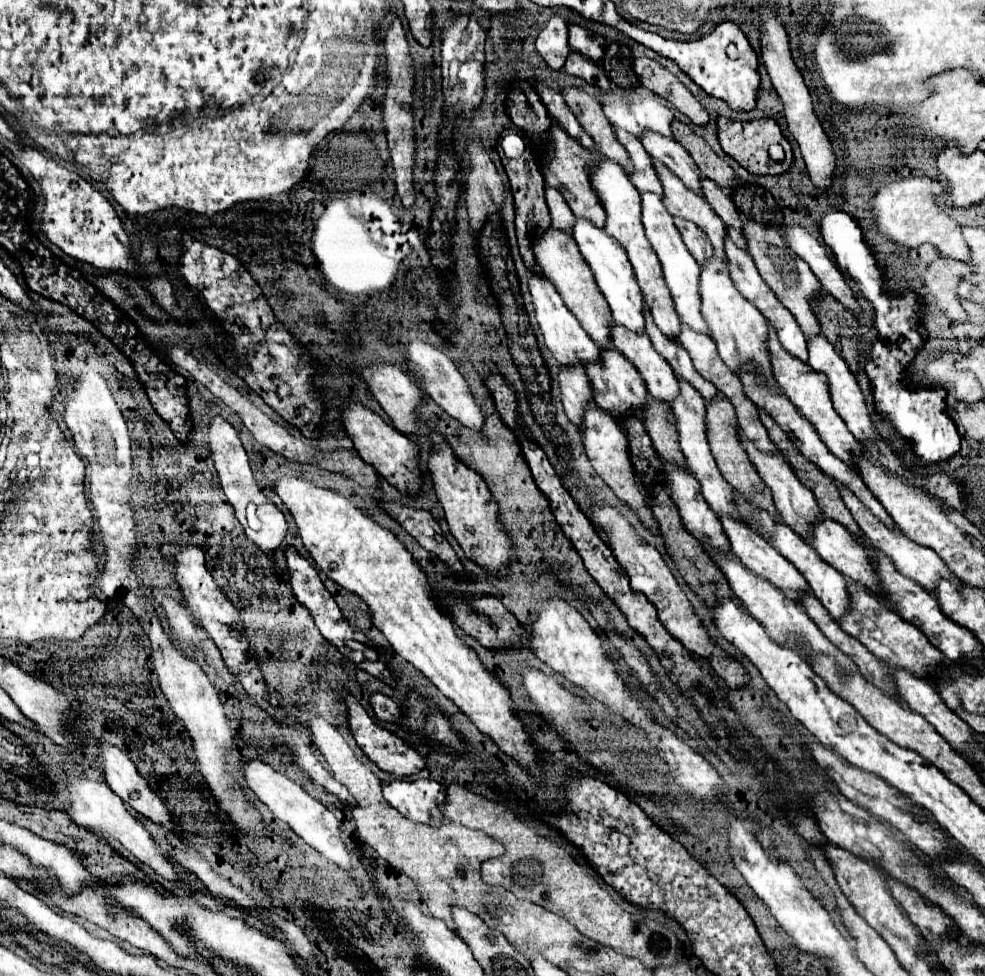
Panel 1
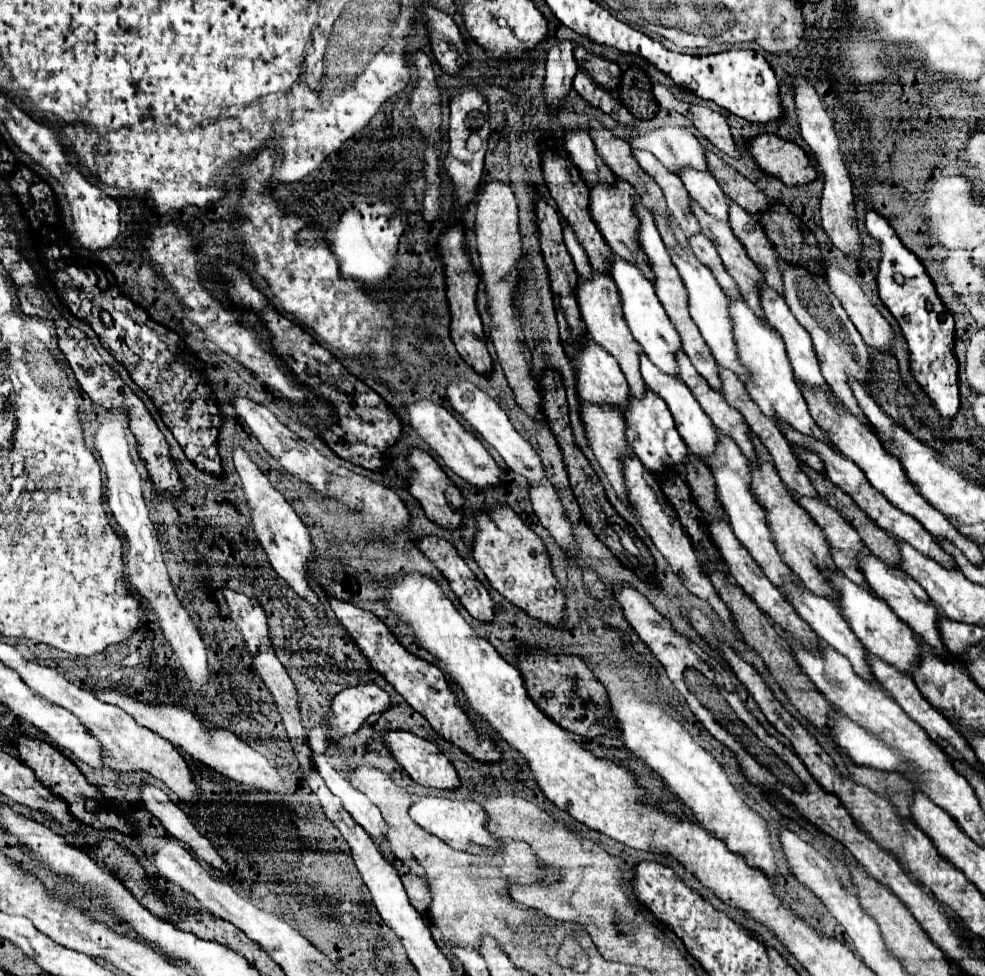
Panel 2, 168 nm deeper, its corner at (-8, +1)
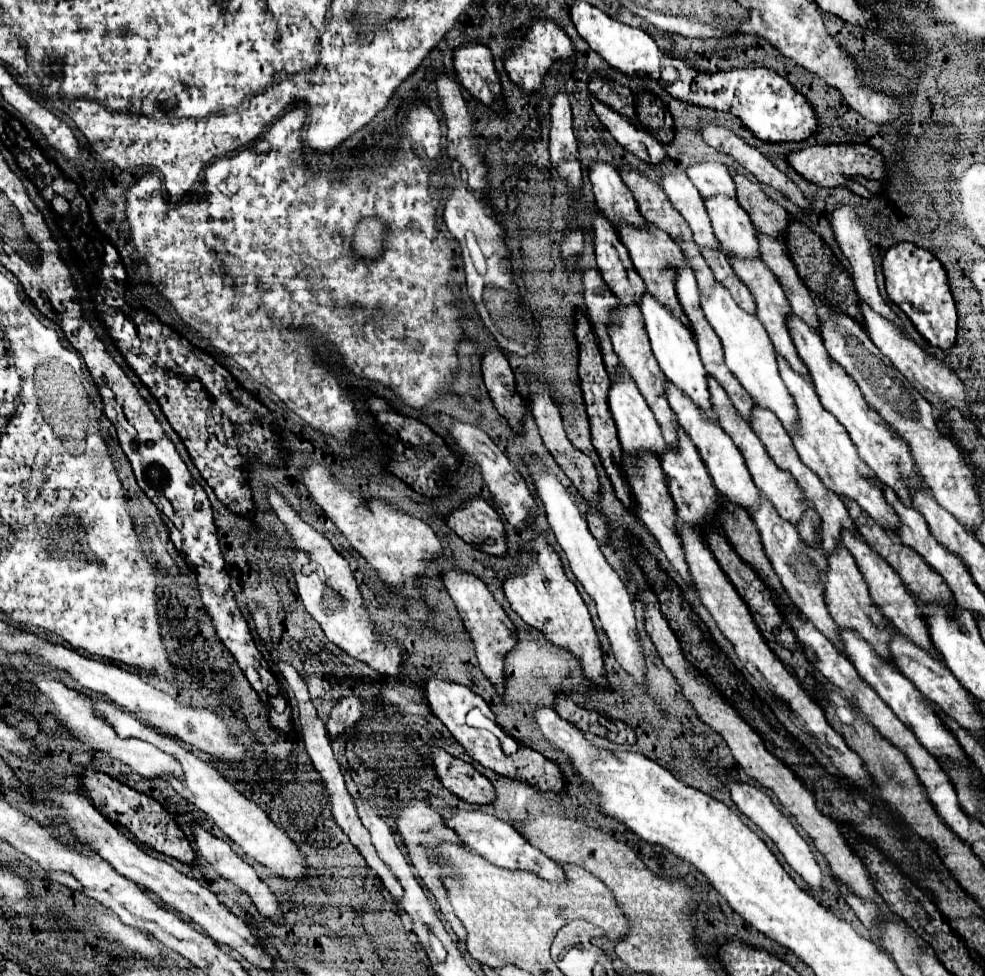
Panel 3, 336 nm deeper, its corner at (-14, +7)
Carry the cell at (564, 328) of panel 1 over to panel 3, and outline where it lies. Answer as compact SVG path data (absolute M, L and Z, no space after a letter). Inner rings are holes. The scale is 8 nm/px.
M620 367L620 371L610 381L608 407L610 407L610 413L614 417L622 449L626 449L626 451L640 451L640 447L648 447L654 455L660 455L666 449L666 441L660 435L660 427L658 427L658 423L656 423L656 419L654 419L648 403L640 395L634 379L622 367Z

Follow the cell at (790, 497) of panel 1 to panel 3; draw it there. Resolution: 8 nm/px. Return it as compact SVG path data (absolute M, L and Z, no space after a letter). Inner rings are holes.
M844 529L842 531L842 545L856 559L856 565L858 565L860 573L864 575L864 581L868 583L870 597L878 605L882 615L894 627L900 627L900 631L908 631L908 635L912 635L912 639L916 639L916 643L920 643L920 647L928 647L932 651L932 643L928 643L928 631L924 631L924 619L920 619L920 607L916 607L916 599L912 595L908 595L908 589L904 587L900 575L896 575L896 571L892 567L888 567L888 563L862 539L862 535L858 535L858 531Z

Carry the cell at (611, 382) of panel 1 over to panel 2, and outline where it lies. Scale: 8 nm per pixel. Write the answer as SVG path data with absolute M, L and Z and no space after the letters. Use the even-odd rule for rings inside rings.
M646 389L642 399L632 397L628 409L624 411L624 419L628 423L628 427L626 427L628 443L634 449L636 457L642 461L642 465L646 465L646 469L652 469L650 473L656 473L656 477L662 477L662 473L666 473L670 469L678 471L680 467L684 467L684 461L688 459L690 451L676 431L674 419L670 417L666 403L656 393Z

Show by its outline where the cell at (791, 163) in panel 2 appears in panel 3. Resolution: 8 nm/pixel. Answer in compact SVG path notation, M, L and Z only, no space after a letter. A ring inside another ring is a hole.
M808 145L806 149L790 151L786 159L790 167L796 173L800 173L806 181L820 187L846 185L856 195L862 195L862 197L872 197L876 193L876 181L878 183L886 181L882 155L868 145Z

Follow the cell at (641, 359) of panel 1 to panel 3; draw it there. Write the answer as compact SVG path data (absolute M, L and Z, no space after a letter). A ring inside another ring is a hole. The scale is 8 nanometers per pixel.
M666 381L664 385L664 393L666 393L666 399L672 407L672 411L676 413L678 417L678 423L682 425L682 429L690 435L692 443L696 445L712 481L714 481L714 487L724 495L728 497L730 501L738 503L738 505L744 505L744 509L752 509L752 503L756 503L756 495L758 495L758 487L754 485L752 481L752 475L748 473L748 467L746 467L746 461L742 457L742 453L738 451L738 447L734 445L734 441L722 431L722 427L712 421L710 417L704 415L704 411L692 401L688 399L688 395L684 391L676 391L678 387L670 381Z

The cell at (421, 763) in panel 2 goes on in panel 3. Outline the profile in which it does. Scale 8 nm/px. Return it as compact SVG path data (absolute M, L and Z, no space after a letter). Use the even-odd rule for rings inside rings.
M430 745L432 767L440 779L440 783L450 789L462 801L472 805L488 805L492 803L492 783L480 775L470 763L452 757L444 749Z

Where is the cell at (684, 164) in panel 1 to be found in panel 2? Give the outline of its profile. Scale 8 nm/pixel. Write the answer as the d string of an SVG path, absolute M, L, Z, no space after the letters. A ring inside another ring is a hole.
M684 169L680 173L680 179L686 191L690 193L692 201L696 201L706 213L710 213L718 221L728 223L728 197L710 173Z

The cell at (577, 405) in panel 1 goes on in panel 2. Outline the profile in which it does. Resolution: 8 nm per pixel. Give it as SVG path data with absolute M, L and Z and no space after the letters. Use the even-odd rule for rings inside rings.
M584 403L580 409L582 415L582 423L584 423L584 431L588 437L588 443L598 459L598 463L602 465L610 485L614 487L618 499L626 505L626 485L622 485L622 453L630 453L628 441L626 441L626 421L624 415L618 409L608 409L608 407L598 407L592 403Z

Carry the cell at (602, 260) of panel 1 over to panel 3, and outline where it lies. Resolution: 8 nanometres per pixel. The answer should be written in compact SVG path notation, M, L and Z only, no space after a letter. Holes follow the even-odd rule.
M648 291L640 297L640 311L644 317L644 327L646 333L650 337L650 345L652 345L652 353L660 365L660 369L664 371L664 375L668 377L668 381L672 381L676 387L680 387L696 405L700 405L704 409L704 413L710 419L716 419L712 407L710 407L710 393L706 387L706 371L704 365L700 361L698 349L696 349L696 341L690 333L690 329L674 315L670 313L656 297L652 297Z

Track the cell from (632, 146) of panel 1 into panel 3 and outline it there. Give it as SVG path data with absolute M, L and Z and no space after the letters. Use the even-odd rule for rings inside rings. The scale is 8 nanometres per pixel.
M668 173L662 175L662 187L672 201L672 205L680 211L680 215L688 221L694 241L700 247L720 247L712 225L708 223L708 213L704 207L704 201L698 193L698 189L690 183L690 179L684 173Z

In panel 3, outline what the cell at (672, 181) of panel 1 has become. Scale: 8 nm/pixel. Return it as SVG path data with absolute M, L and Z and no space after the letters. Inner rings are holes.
M728 253L728 259L730 259L730 265L732 265L734 273L744 281L744 285L746 285L746 287L750 289L750 293L754 295L754 301L756 301L756 317L762 321L762 325L764 325L764 329L766 329L766 333L768 333L768 337L770 337L776 353L786 355L790 367L792 367L794 371L800 371L804 377L810 379L810 375L808 375L802 359L798 357L798 353L796 353L796 349L794 349L792 339L790 339L790 333L788 333L788 327L786 327L786 317L792 313L792 309L790 309L790 305L788 305L788 299L786 299L786 295L784 295L784 289L782 289L782 285L778 283L778 279L774 277L774 273L762 263L762 259L754 259L754 257L742 259L742 257L730 255L730 253Z

